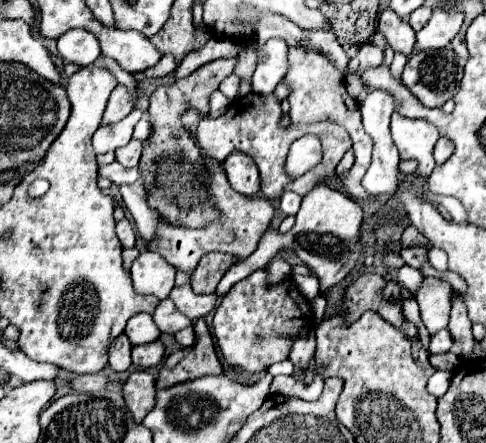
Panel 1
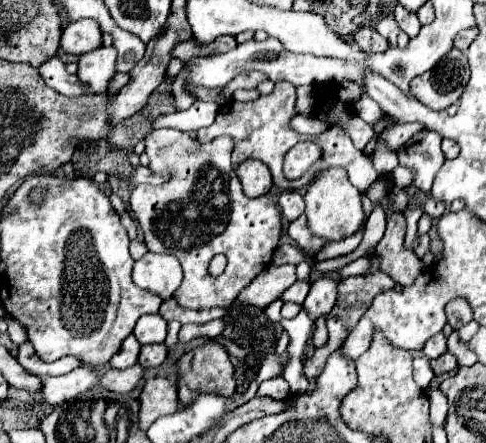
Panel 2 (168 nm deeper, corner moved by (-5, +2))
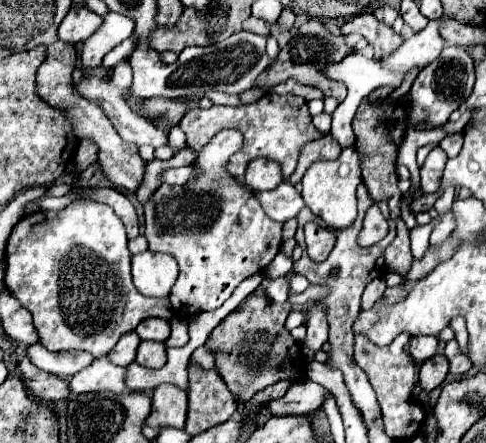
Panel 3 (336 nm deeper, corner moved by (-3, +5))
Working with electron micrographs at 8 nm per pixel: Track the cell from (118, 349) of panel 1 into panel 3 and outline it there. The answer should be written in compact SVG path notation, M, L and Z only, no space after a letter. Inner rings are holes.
M129 331L125 333L117 345L111 349L109 353L109 361L113 361L115 365L121 365L121 367L127 367L129 363L135 361L135 353L137 353L137 347L139 347L141 339L135 331Z

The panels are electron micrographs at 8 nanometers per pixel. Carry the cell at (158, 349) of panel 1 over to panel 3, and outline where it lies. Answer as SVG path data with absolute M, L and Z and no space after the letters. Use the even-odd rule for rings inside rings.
M141 341L139 349L137 349L137 359L139 365L149 367L149 369L159 369L163 367L163 363L167 361L165 357L165 343L157 343L157 341Z

